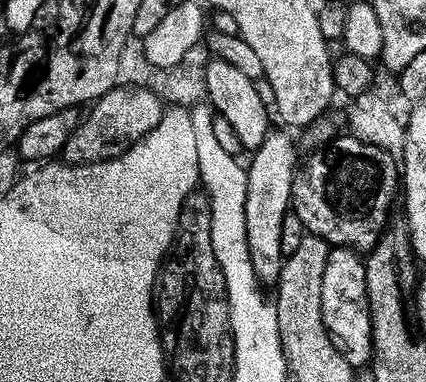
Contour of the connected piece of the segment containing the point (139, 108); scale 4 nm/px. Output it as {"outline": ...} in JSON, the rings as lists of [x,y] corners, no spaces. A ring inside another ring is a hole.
{"outline":[[[118,85],[112,87],[106,95],[96,100],[88,108],[88,111],[89,116],[86,114],[80,120],[78,127],[71,133],[71,137],[65,145],[63,150],[64,162],[80,165],[82,163],[102,163],[108,159],[119,157],[127,149],[136,145],[147,133],[151,133],[151,129],[155,129],[155,125],[159,125],[163,114],[163,101],[154,91],[148,91],[145,87]]]}

